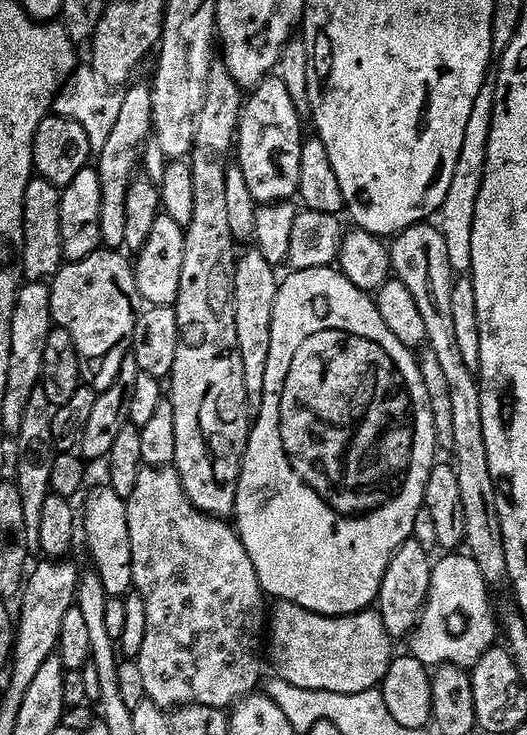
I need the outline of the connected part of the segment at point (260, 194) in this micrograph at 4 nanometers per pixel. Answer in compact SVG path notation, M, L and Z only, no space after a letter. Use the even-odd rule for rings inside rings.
M269 74L247 93L234 137L234 164L241 168L247 189L257 205L292 200L298 186L301 113L297 112L282 78Z

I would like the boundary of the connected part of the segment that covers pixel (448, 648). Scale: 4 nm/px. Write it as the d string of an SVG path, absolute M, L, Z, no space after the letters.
M452 550L432 566L430 586L424 608L415 628L407 637L407 651L425 666L457 664L471 669L478 658L498 640L498 620L494 615L493 601L488 601L490 585L478 570L474 558L463 551Z

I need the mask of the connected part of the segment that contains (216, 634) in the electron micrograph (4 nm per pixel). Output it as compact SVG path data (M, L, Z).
M141 467L138 474L138 482L134 482L134 490L130 490L130 494L125 499L124 505L126 506L126 523L130 536L130 568L133 571L132 588L142 598L142 606L146 606L146 638L142 638L142 650L138 650L138 654L135 656L135 662L138 666L138 670L142 673L142 686L144 687L144 695L147 699L153 700L159 708L168 710L173 706L186 703L201 703L205 706L214 706L218 708L227 709L229 706L236 703L237 700L241 700L242 697L247 696L249 692L253 691L257 687L256 684L260 680L260 656L262 660L262 649L266 644L266 604L264 608L264 600L266 601L266 593L260 589L260 583L258 582L258 574L254 570L254 562L250 562L250 558L246 554L246 550L242 546L240 537L236 535L236 529L227 519L218 516L207 516L205 512L199 512L195 506L186 498L184 493L184 487L180 481L180 475L177 474L175 467Z

